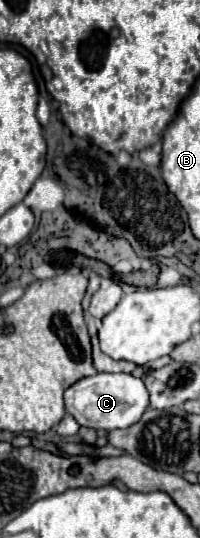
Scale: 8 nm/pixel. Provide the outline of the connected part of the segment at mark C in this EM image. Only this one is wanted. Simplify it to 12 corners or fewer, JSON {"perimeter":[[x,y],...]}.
{"perimeter":[[96,373],[64,391],[82,427],[124,429],[148,407],[142,379]]}

